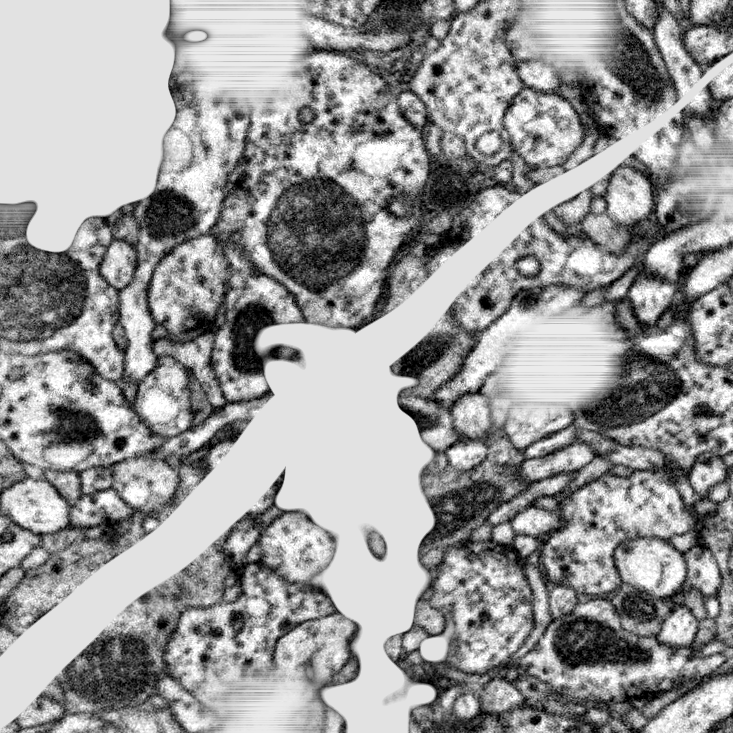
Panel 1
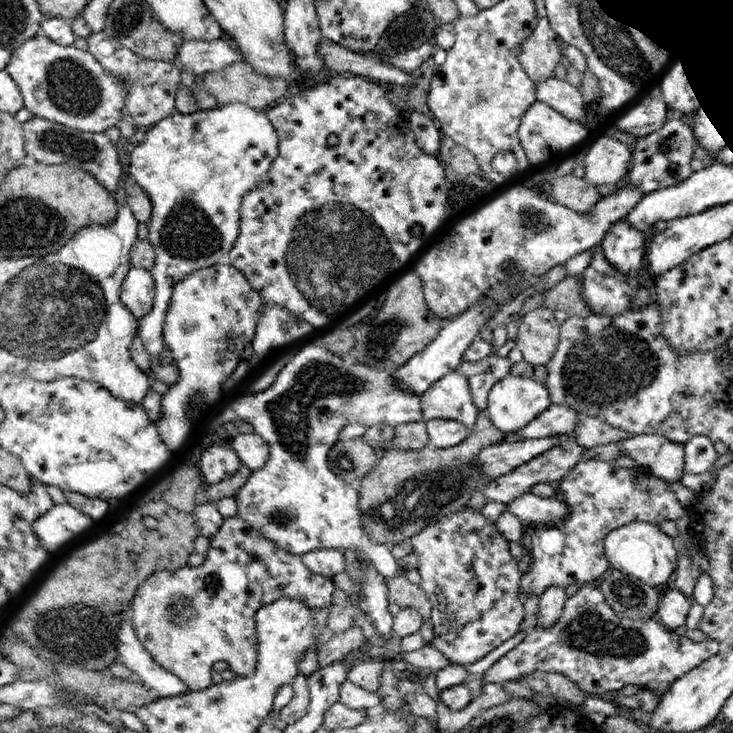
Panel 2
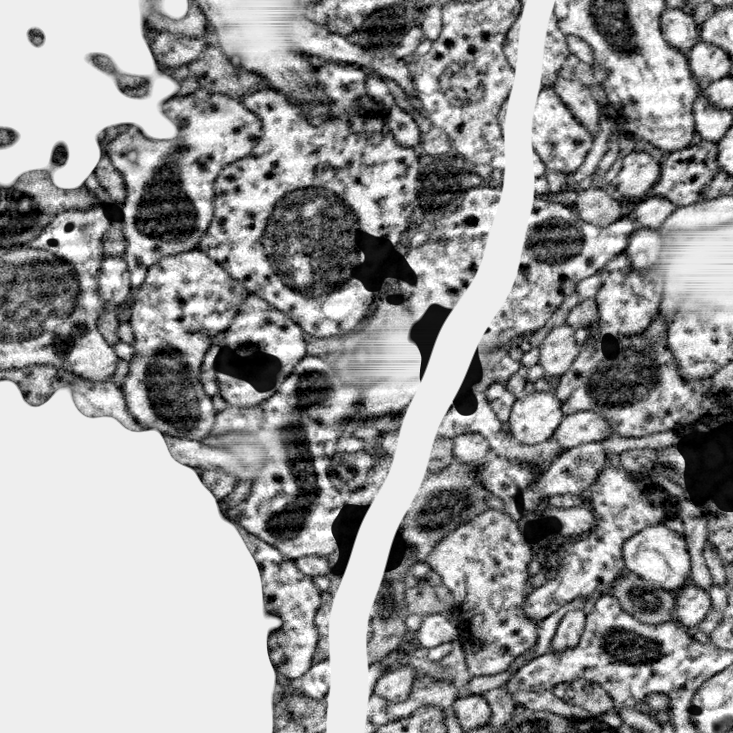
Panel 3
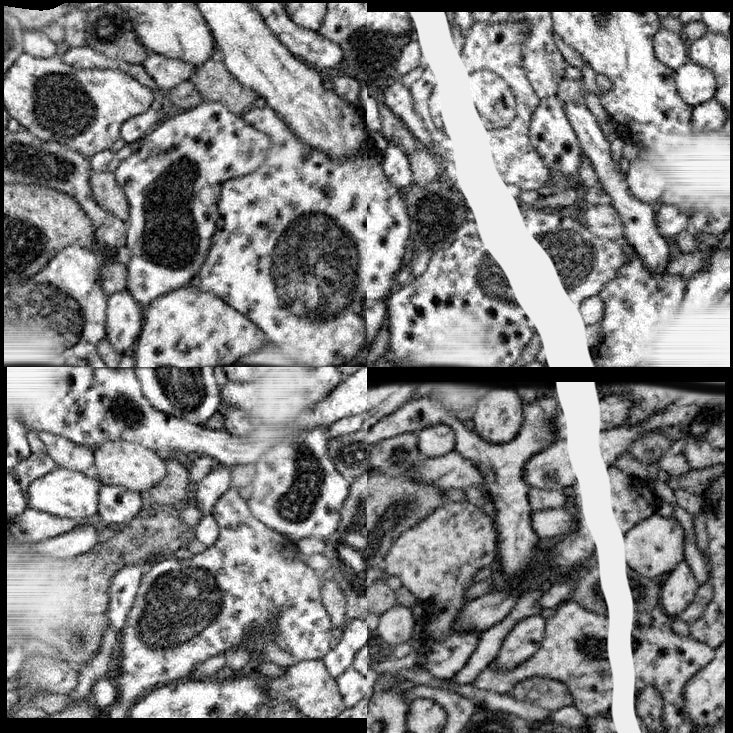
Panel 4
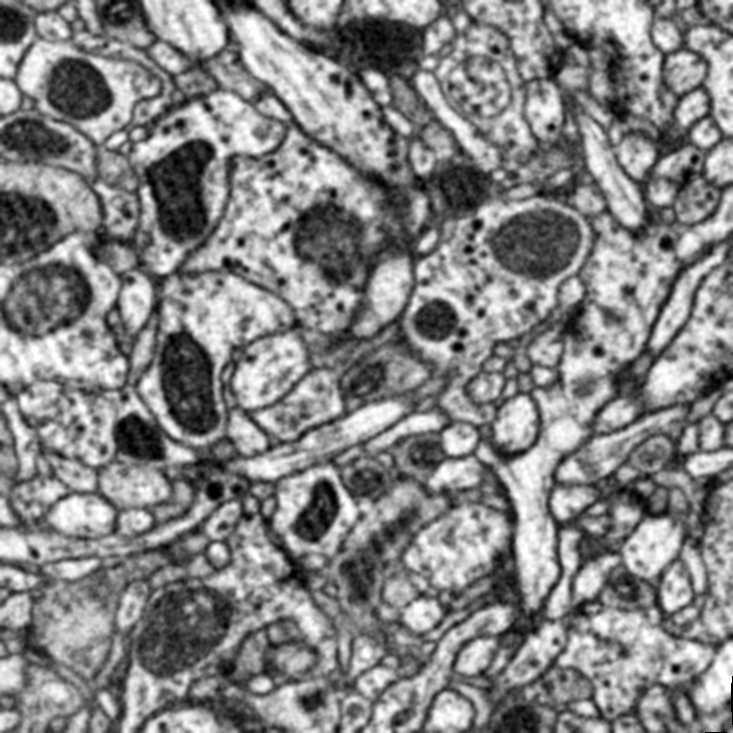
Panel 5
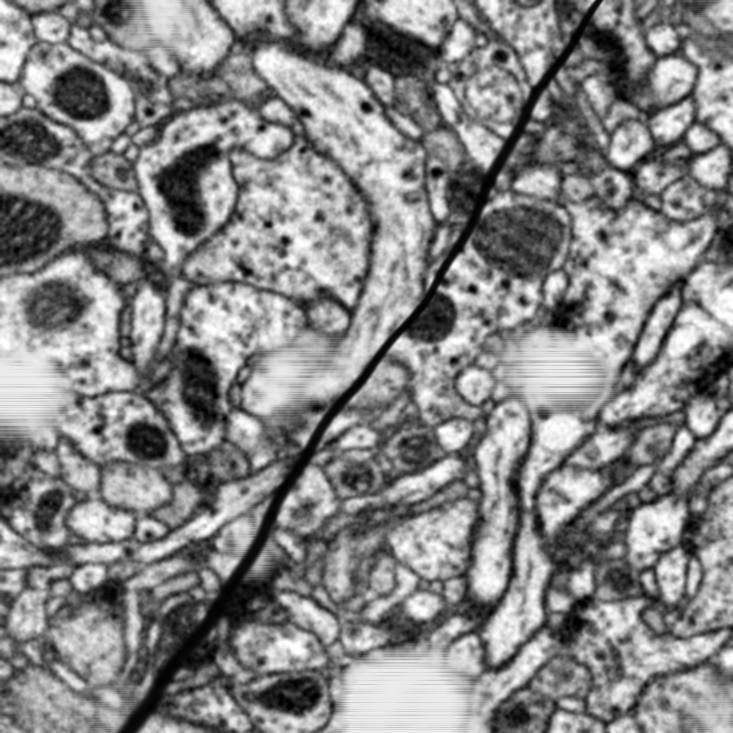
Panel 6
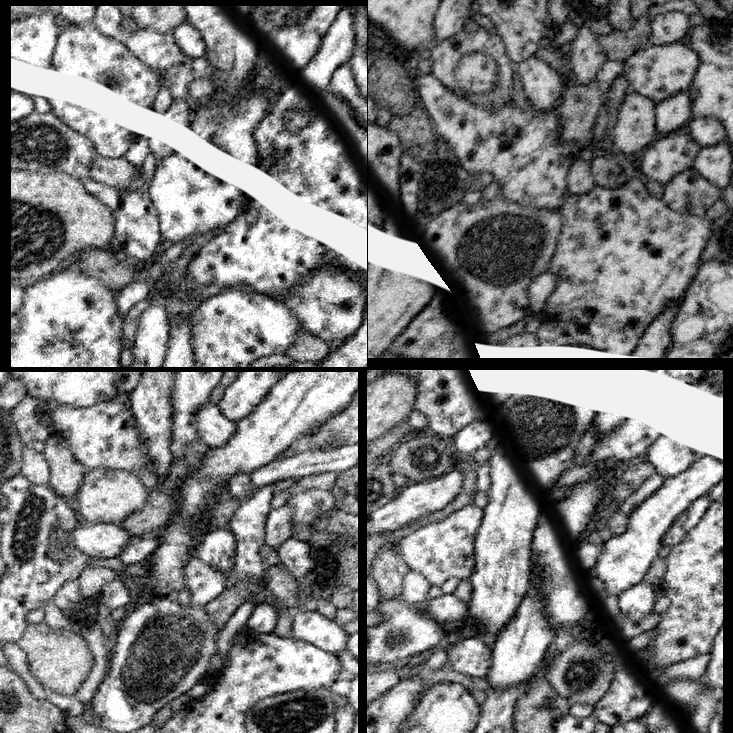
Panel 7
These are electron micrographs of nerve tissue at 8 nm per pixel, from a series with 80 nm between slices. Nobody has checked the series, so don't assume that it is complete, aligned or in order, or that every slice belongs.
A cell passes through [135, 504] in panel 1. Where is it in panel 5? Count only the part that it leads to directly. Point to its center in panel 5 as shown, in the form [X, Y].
[128, 487]

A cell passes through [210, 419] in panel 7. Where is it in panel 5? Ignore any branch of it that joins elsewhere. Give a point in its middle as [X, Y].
[249, 439]

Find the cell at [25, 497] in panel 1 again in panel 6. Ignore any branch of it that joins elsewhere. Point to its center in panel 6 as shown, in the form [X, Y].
[95, 521]

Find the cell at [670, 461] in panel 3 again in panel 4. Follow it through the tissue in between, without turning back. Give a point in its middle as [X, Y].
[698, 452]

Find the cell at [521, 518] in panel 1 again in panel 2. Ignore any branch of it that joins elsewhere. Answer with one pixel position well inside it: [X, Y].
[531, 509]

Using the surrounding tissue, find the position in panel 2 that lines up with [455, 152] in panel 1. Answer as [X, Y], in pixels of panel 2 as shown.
[470, 170]

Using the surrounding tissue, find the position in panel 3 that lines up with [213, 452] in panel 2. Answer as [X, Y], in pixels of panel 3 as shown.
[214, 467]

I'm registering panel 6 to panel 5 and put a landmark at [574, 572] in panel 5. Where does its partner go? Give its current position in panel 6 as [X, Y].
[568, 569]

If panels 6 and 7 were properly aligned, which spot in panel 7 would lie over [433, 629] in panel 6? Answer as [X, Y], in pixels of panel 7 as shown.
[446, 634]

